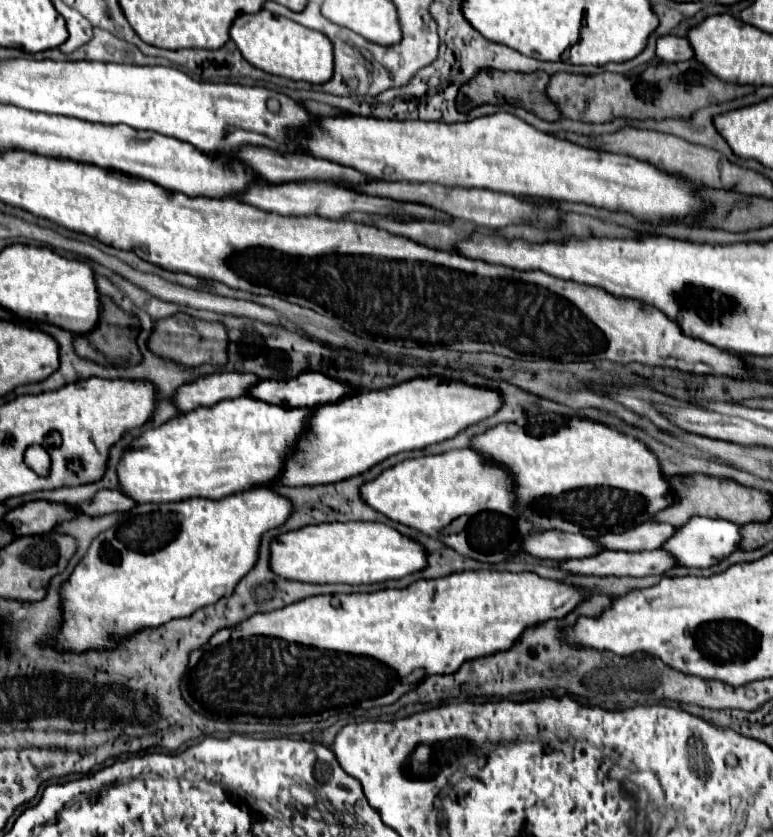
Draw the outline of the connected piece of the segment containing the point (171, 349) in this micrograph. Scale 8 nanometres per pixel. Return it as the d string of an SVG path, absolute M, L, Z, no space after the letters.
M177 312L157 322L155 332L149 338L149 348L155 354L163 358L179 360L181 364L187 364L187 366L201 366L205 362L221 364L221 366L227 364L227 344L229 344L229 336L223 322L207 322L207 320L191 318L183 312Z

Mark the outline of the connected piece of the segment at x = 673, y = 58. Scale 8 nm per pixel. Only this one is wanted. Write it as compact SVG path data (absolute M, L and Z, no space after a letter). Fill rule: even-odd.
M663 36L657 40L657 56L663 62L681 62L681 60L691 60L695 52L687 38Z

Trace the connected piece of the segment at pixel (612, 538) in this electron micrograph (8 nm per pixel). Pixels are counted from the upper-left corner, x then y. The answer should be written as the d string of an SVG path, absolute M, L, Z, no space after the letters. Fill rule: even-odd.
M643 522L623 534L607 534L599 538L599 542L605 546L605 550L655 550L663 546L671 536L675 534L675 528L671 524L663 522Z

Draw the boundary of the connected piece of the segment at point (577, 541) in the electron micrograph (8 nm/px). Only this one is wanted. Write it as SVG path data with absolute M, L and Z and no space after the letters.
M549 530L537 536L529 536L525 550L539 558L553 558L553 560L569 560L569 558L585 558L595 556L603 550L603 546L583 534L567 534L559 530Z

